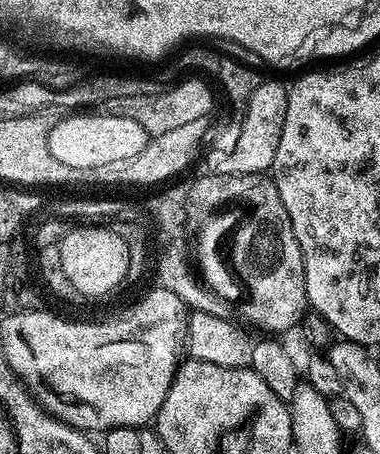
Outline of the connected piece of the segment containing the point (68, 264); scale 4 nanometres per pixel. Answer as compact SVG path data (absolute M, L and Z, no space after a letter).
M74 225L73 229L66 232L60 245L63 271L86 299L93 300L111 293L129 274L130 243L125 242L123 236L117 235L108 225Z

